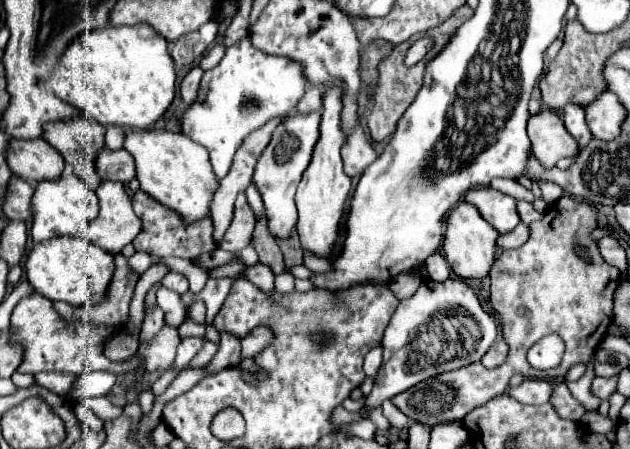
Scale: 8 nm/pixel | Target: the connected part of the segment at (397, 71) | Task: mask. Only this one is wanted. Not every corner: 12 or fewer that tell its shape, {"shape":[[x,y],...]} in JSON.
{"shape":[[411,42],[395,46],[379,64],[371,138],[385,140],[421,88],[427,62],[407,68]]}

